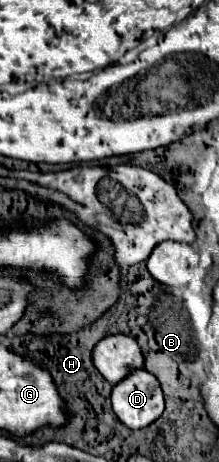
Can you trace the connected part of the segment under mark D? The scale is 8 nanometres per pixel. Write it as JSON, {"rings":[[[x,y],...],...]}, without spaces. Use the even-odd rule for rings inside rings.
{"rings":[[[134,371],[112,389],[112,411],[128,429],[144,429],[164,411],[158,379],[144,371]]]}

